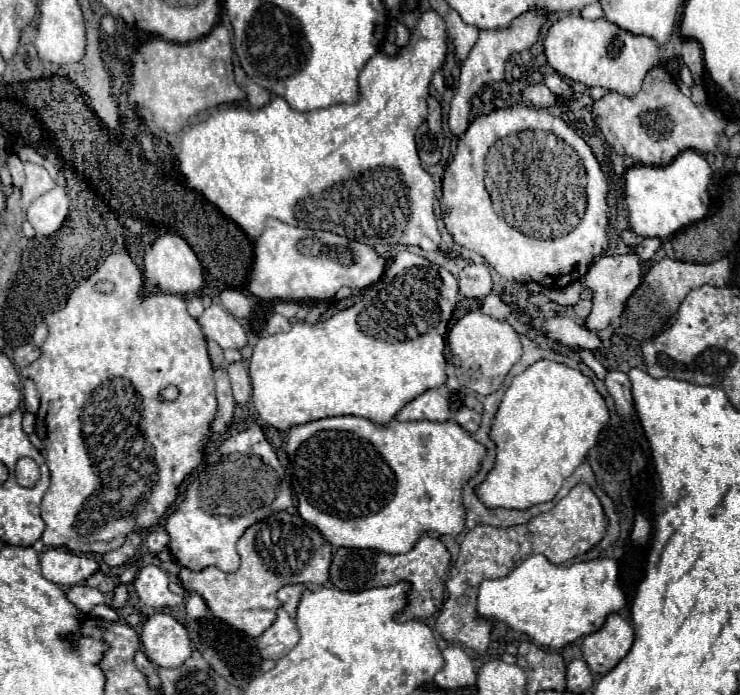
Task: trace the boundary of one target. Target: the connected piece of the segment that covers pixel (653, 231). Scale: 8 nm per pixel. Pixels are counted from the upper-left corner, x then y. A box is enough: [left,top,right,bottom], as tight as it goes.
[624,150,716,238]

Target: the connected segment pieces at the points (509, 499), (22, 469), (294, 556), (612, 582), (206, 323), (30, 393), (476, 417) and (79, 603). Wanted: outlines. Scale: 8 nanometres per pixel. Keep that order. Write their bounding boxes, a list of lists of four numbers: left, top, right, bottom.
[[476,358,610,508],[16,458,40,484],[180,512,332,636],[478,554,626,648],[198,304,248,350],[24,380,40,414],[456,406,482,432],[66,584,104,614]]

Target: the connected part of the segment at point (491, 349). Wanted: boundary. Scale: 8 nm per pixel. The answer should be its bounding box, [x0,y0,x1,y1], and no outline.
[448,310,522,394]

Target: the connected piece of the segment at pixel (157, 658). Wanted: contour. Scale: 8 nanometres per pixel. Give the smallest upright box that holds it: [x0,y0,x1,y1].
[140,614,190,666]

